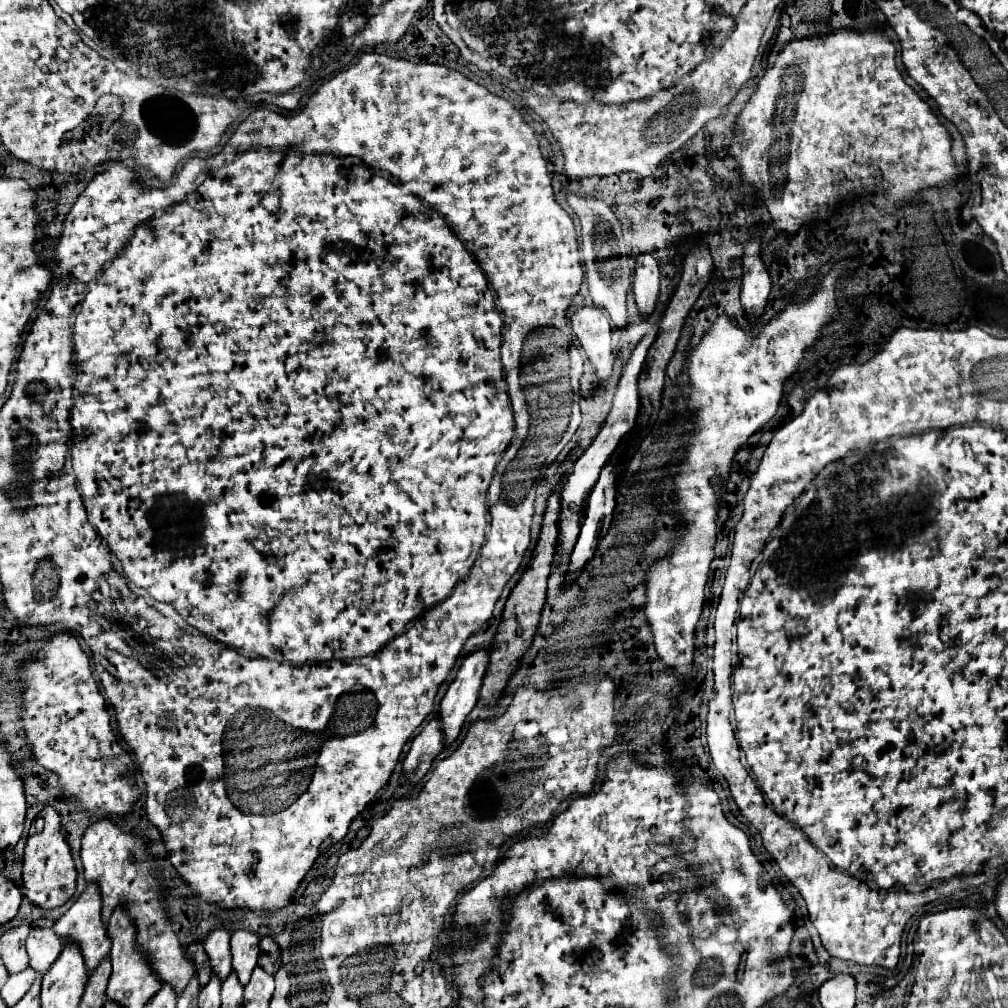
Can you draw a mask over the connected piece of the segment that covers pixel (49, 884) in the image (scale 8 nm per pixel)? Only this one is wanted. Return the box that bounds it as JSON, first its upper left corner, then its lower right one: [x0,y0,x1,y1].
[23,808,75,910]

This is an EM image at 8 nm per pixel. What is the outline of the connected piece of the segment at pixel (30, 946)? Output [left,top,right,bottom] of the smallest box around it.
[27,928,63,972]

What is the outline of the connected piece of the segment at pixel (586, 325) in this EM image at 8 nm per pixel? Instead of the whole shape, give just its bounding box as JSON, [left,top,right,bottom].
[571,306,615,382]

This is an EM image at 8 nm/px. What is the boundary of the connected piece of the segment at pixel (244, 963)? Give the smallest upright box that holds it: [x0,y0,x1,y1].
[231,930,259,986]

